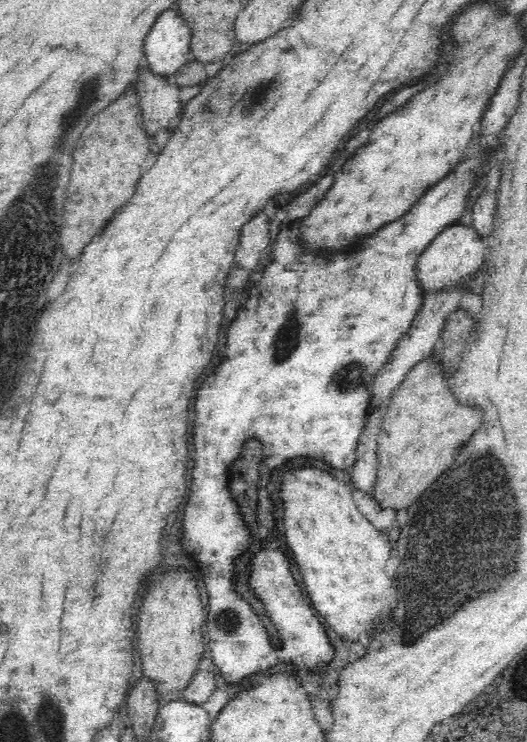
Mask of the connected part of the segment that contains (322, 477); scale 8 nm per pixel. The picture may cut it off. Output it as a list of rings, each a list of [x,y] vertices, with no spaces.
[[[300,468],[294,472],[288,472],[282,478],[282,498],[284,502],[284,524],[286,524],[286,536],[288,546],[301,571],[317,614],[320,614],[326,624],[348,642],[360,642],[360,636],[364,634],[368,640],[372,640],[378,626],[366,626],[366,622],[382,622],[388,618],[388,626],[392,624],[394,610],[398,606],[398,580],[386,572],[386,562],[392,554],[390,540],[386,531],[374,527],[356,507],[352,498],[352,490],[338,482],[330,473],[322,469]]]

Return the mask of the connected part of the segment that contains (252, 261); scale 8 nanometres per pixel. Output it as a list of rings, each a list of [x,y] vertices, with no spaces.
[[[264,211],[259,212],[254,220],[245,224],[242,236],[235,252],[235,263],[249,273],[260,264],[264,250],[270,246],[270,221]]]

